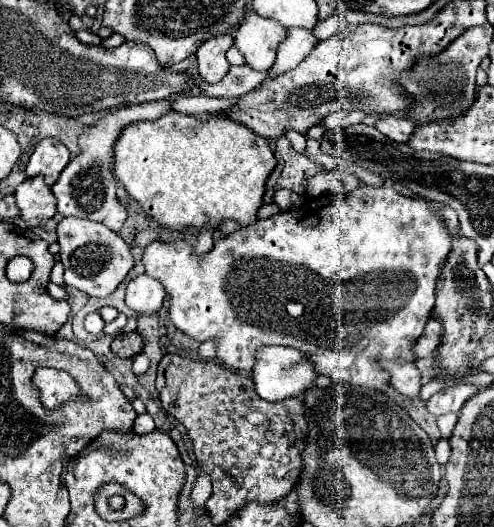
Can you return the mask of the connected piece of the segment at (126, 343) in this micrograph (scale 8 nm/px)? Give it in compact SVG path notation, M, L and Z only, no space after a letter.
M132 331L132 333L120 333L114 341L112 341L112 351L118 357L134 357L136 353L140 353L144 349L144 339L140 333Z

